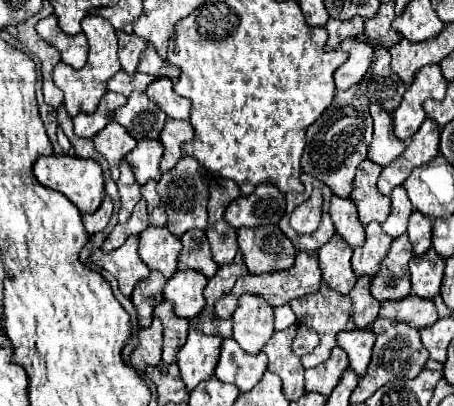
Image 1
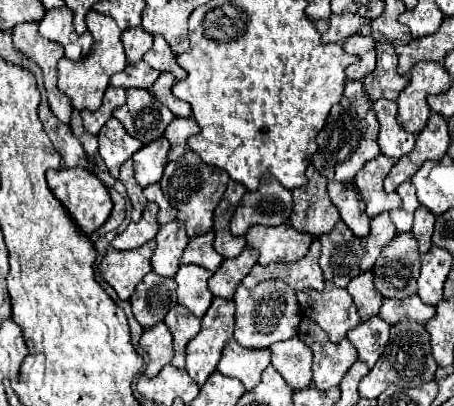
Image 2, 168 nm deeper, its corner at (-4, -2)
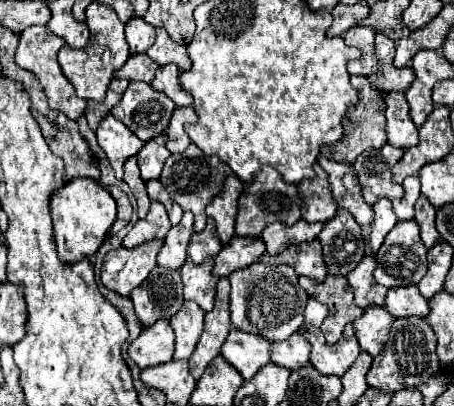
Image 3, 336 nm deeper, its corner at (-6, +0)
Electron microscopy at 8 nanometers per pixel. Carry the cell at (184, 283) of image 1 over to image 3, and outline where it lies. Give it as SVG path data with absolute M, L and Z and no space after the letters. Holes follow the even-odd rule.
M186 257L186 263L180 269L184 281L184 299L196 301L204 311L210 311L216 295L218 277L212 273L212 267L214 259L206 259L202 265L194 265L192 259Z

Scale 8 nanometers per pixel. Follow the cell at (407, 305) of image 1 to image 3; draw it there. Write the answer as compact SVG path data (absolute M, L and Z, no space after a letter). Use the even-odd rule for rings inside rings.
M416 285L410 287L394 287L388 289L386 295L386 309L398 319L398 317L408 317L408 315L418 315L426 317L428 315L428 301L420 295Z

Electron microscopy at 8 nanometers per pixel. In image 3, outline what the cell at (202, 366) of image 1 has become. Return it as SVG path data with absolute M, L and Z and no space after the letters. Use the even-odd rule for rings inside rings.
M228 279L218 281L218 293L214 309L206 313L204 319L204 333L200 335L200 341L196 345L196 351L190 357L190 373L194 379L198 379L208 363L220 355L220 347L226 341L232 325L230 325L230 307L228 307L228 295L230 295L230 283Z

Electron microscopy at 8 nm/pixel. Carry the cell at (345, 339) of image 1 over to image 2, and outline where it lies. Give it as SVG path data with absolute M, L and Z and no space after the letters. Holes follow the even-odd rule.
M378 315L370 321L362 321L348 333L350 343L358 349L358 359L364 361L368 367L374 367L380 359L384 345L390 337L390 325L384 323Z

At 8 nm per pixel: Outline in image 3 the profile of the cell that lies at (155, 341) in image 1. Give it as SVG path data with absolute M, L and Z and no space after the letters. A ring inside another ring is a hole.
M168 319L144 327L142 335L128 345L128 355L140 369L172 361L172 351L174 333Z

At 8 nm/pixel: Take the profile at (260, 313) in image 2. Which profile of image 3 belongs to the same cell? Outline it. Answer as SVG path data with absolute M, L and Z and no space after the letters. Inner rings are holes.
M254 261L244 269L232 271L228 275L228 281L232 285L230 293L232 325L236 329L262 335L270 341L288 339L294 331L300 329L304 321L308 293L298 285L298 275L294 273L294 267L286 263L268 265L262 261Z

